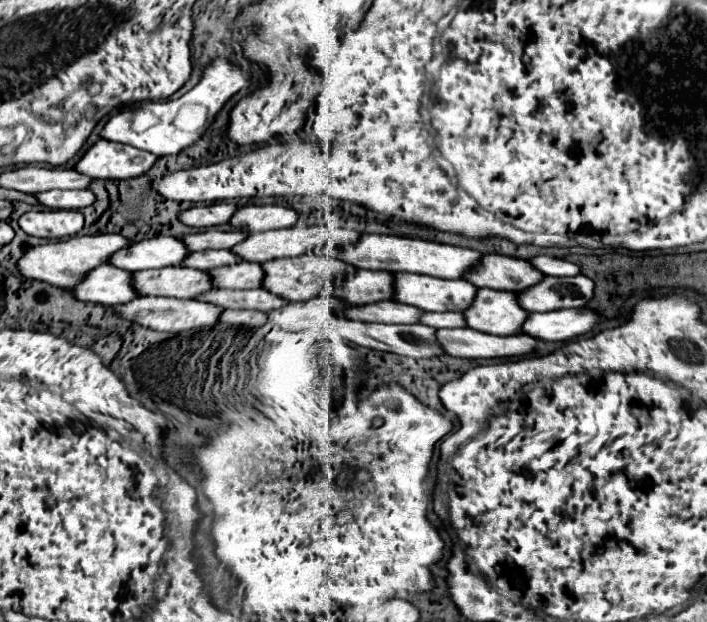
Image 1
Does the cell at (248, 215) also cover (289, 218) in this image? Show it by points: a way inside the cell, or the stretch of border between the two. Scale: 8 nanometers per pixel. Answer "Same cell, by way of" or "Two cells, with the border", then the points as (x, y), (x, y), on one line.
Same cell, by way of (265, 223)

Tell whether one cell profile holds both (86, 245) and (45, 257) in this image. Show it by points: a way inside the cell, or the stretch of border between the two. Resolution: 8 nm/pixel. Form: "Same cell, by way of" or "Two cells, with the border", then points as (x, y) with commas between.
Same cell, by way of (65, 258)

